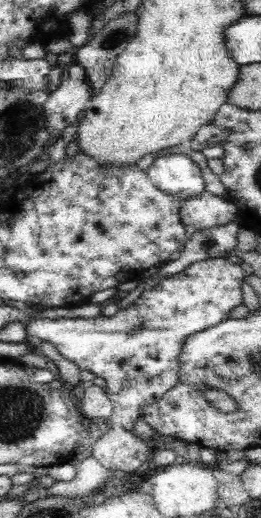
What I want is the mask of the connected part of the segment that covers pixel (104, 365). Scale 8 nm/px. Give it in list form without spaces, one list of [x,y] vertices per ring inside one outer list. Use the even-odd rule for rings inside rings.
[[[212,258],[200,260],[188,266],[174,276],[160,278],[159,283],[149,289],[144,288],[139,297],[130,306],[120,309],[110,317],[98,315],[96,318],[36,318],[33,315],[22,316],[27,338],[46,340],[59,348],[59,353],[65,359],[76,363],[80,370],[89,370],[95,376],[107,382],[107,394],[112,403],[112,414],[104,421],[108,423],[108,430],[92,444],[91,455],[106,468],[120,472],[136,472],[146,460],[151,458],[153,448],[136,433],[134,424],[144,412],[146,406],[160,400],[178,384],[180,375],[178,354],[185,338],[190,334],[220,324],[228,319],[228,312],[242,304],[242,283],[245,271],[241,264],[232,264],[227,258]]]

